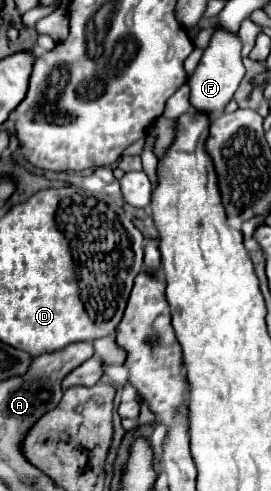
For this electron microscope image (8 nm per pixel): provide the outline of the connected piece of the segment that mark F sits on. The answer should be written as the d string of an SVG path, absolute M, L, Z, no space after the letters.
M220 27L214 31L214 35L210 39L210 45L204 51L202 61L198 63L196 71L188 79L192 109L196 109L200 113L206 113L206 115L212 115L216 111L222 111L230 103L234 91L238 89L238 85L244 77L244 65L242 65L240 49L242 47L240 47L238 35L222 31Z

